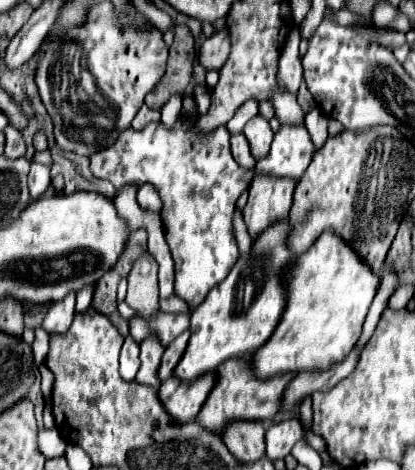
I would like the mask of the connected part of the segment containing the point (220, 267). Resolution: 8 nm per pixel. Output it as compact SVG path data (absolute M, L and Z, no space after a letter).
M189 94L183 96L183 110L175 122L175 126L167 128L163 122L151 122L143 130L127 128L123 130L117 140L91 156L91 172L95 178L109 180L115 190L121 190L123 186L143 186L151 184L163 202L161 208L161 222L165 232L165 242L169 244L173 262L175 262L175 296L187 302L189 310L195 310L209 290L223 282L233 268L233 264L239 258L239 248L233 234L233 212L237 198L249 188L255 168L239 168L231 156L229 148L229 132L225 126L217 126L213 132L201 132L197 124L197 112L195 102Z

